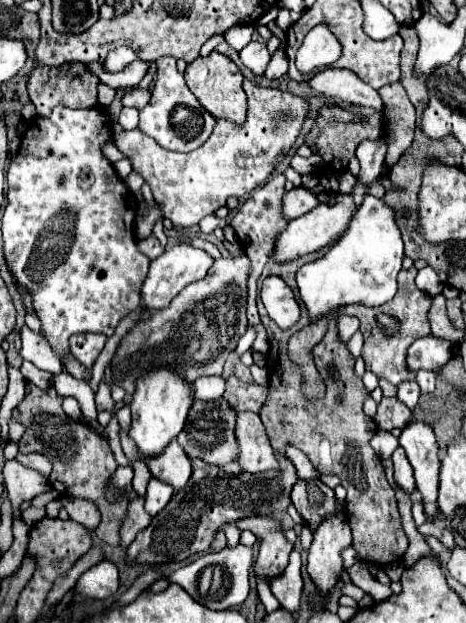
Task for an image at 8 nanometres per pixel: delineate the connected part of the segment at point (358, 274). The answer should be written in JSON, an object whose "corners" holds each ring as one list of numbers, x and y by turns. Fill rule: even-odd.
{"corners":[[367,194,361,208,353,216,349,230,341,236,323,258,307,262,297,272,301,300,305,302,313,322,335,306,349,306,355,302,381,306,397,292,397,274,403,260,403,238,395,222,395,210,383,200]]}

